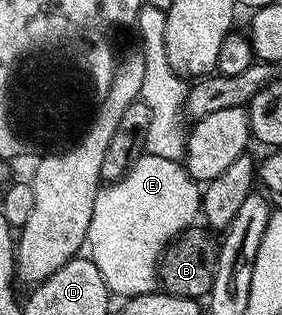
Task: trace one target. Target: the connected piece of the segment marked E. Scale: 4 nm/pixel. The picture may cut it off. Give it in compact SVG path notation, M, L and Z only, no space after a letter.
M144 154L129 167L123 178L97 189L95 210L91 210L87 256L99 266L99 274L103 274L103 282L107 282L114 297L147 294L158 287L161 254L172 240L194 223L193 215L196 217L201 211L202 191L202 185L189 176L181 160Z

